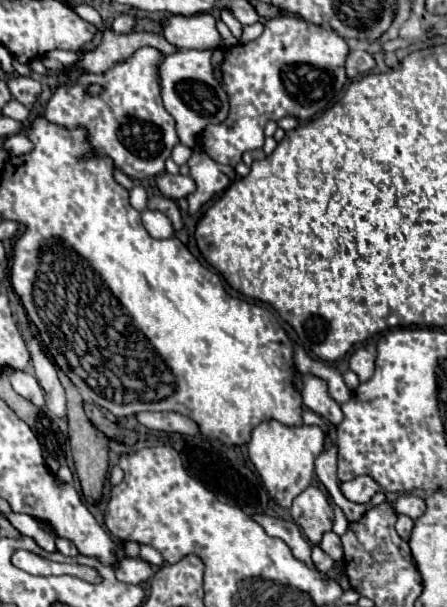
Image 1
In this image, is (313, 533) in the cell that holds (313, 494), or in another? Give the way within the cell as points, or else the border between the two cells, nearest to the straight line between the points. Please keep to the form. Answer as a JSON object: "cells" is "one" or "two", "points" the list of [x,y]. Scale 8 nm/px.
{"cells":"one","points":[[319,527]]}

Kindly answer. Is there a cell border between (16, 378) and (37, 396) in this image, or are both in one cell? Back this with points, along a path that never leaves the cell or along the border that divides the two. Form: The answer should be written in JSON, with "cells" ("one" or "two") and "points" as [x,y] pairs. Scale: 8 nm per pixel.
{"cells":"one","points":[[29,383]]}

